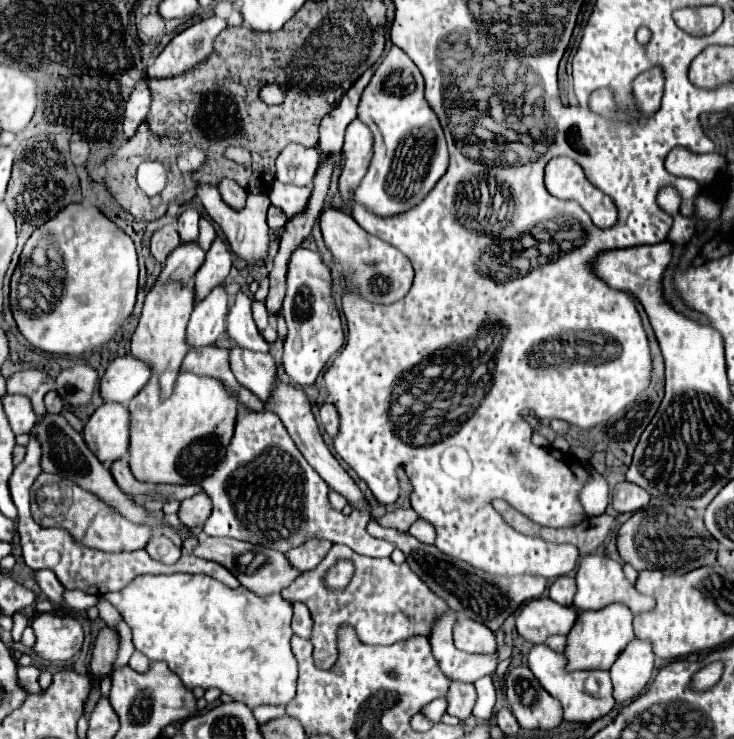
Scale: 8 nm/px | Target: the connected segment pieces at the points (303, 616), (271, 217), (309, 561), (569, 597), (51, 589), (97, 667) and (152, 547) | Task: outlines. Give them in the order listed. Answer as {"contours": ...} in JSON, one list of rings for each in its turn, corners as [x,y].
{"contours":[[[[293,602],[293,632],[301,638],[309,638],[311,636],[311,614],[305,608],[305,604],[301,602]]],[[[269,206],[269,214],[267,214],[267,224],[269,224],[269,228],[271,230],[279,230],[279,228],[283,228],[285,226],[285,222],[287,222],[287,216],[277,208],[277,206]]],[[[307,540],[305,544],[291,548],[287,552],[287,558],[297,570],[305,572],[305,570],[315,568],[325,558],[329,548],[331,548],[331,544],[327,540]]],[[[561,576],[561,578],[557,578],[557,580],[551,584],[551,588],[549,588],[549,596],[551,596],[555,602],[563,604],[563,606],[571,606],[571,604],[573,604],[575,592],[577,592],[577,586],[575,586],[575,578],[571,578],[571,576]]],[[[41,570],[41,572],[35,572],[35,580],[39,582],[39,588],[41,592],[53,600],[53,602],[63,602],[63,586],[61,582],[57,580],[57,576],[53,576],[51,570]]],[[[105,626],[99,630],[95,646],[93,646],[93,658],[91,658],[91,674],[95,676],[93,682],[101,682],[103,676],[109,676],[113,672],[113,662],[117,658],[119,650],[119,634],[115,628]]],[[[151,536],[151,540],[149,540],[145,550],[149,552],[149,556],[159,558],[163,564],[173,564],[181,556],[181,550],[165,536]]]]}

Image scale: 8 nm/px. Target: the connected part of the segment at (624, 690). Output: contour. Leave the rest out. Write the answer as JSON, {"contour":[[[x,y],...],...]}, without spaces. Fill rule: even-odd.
{"contour":[[[639,638],[629,642],[629,646],[611,666],[613,698],[617,704],[627,704],[645,690],[653,674],[653,662],[655,654],[649,642],[643,642]]]}

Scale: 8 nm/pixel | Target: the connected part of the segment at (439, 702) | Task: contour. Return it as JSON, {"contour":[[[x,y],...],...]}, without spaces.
{"contour":[[[437,698],[437,700],[429,702],[429,704],[425,704],[425,708],[421,708],[421,714],[431,722],[439,722],[441,716],[445,714],[445,710],[447,710],[447,700]]]}

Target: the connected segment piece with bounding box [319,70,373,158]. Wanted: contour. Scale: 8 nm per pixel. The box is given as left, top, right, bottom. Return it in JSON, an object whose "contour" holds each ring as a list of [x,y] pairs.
{"contour":[[[367,70],[349,88],[349,92],[341,98],[341,104],[337,108],[333,108],[333,112],[329,112],[329,116],[325,116],[321,120],[321,124],[319,124],[319,150],[321,150],[321,158],[325,158],[325,156],[339,156],[341,154],[345,128],[349,126],[349,122],[353,118],[357,118],[359,98],[361,98],[361,92],[365,90],[365,86],[369,84],[371,76],[373,76],[373,70]]]}

